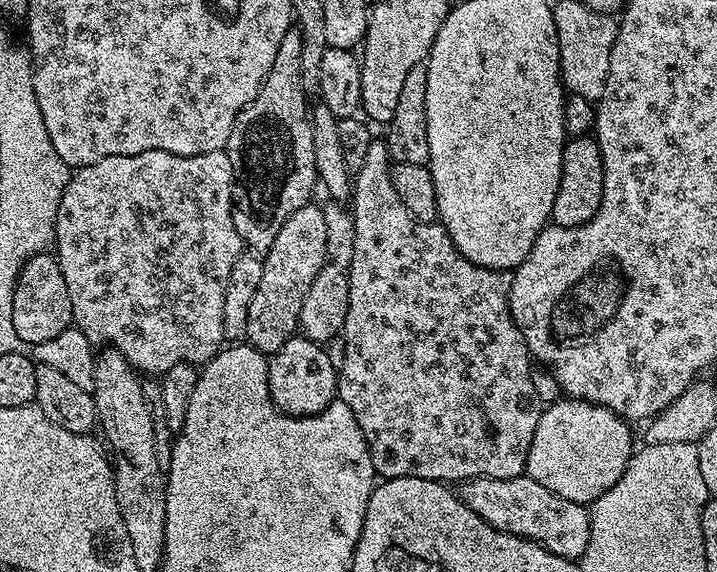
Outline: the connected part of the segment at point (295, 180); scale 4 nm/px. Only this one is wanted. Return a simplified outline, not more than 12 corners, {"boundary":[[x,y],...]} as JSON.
{"boundary":[[300,33],[226,151],[232,217],[267,252],[318,188]]}

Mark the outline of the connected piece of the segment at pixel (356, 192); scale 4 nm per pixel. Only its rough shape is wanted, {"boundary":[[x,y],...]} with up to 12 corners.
{"boundary":[[354,173],[338,360],[377,477],[525,475],[542,403],[508,305]]}

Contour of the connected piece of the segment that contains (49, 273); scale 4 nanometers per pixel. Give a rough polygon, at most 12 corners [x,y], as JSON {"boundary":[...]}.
{"boundary":[[37,252],[14,290],[24,346],[73,327],[55,255]]}

